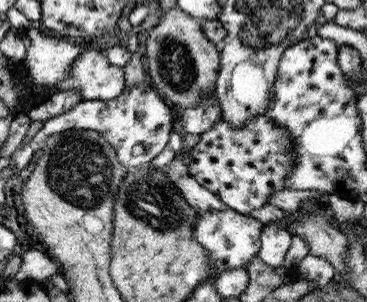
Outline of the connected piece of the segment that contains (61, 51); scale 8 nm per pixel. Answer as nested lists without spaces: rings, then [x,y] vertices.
[[[35,24],[19,30],[17,35],[25,48],[23,64],[28,73],[39,87],[50,89],[55,89],[55,84],[68,75],[70,64],[87,45],[87,42],[79,45],[56,35],[46,34]]]

